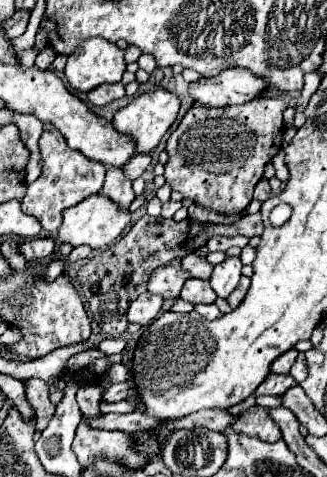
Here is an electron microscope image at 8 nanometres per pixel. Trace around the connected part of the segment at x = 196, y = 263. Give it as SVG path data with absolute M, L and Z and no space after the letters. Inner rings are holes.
M197 252L185 256L185 258L183 258L183 266L187 268L187 272L189 272L193 278L203 278L203 280L207 280L207 278L211 276L211 272L213 272L213 266L207 262L207 258L201 256L201 254L197 254Z

